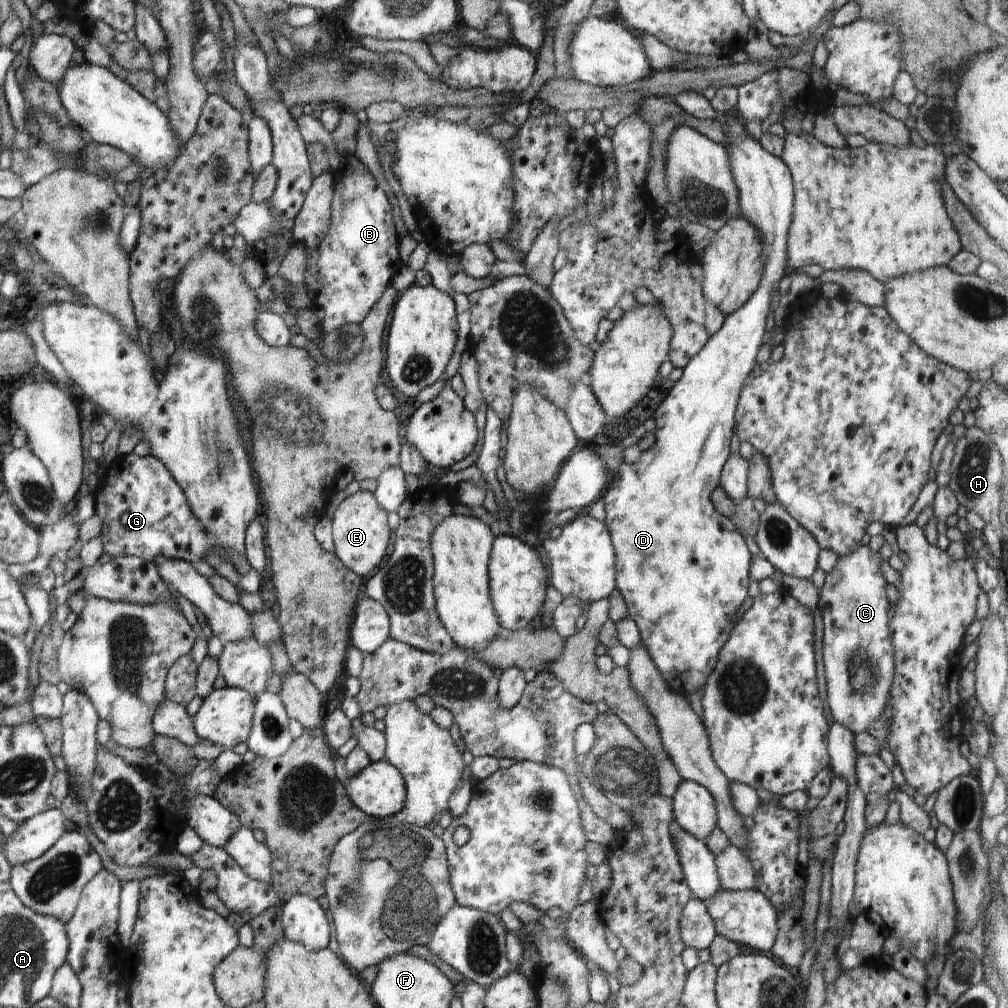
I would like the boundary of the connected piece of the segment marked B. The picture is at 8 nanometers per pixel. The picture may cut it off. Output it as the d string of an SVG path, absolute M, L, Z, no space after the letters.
M346 165L343 167L346 173L333 188L328 232L317 249L306 249L305 292L310 294L314 307L325 310L325 325L328 329L341 327L344 323L360 324L404 264L398 253L400 238L392 220L392 208L384 190L376 185L374 177L367 170L356 173Z

